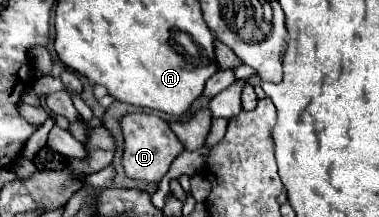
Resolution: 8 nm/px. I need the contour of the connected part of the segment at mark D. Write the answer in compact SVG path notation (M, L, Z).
M126 114L120 120L122 136L124 136L124 156L122 166L130 180L146 182L150 186L158 186L160 180L168 174L170 164L184 152L184 144L178 140L178 136L170 130L170 126L154 116L154 114Z

